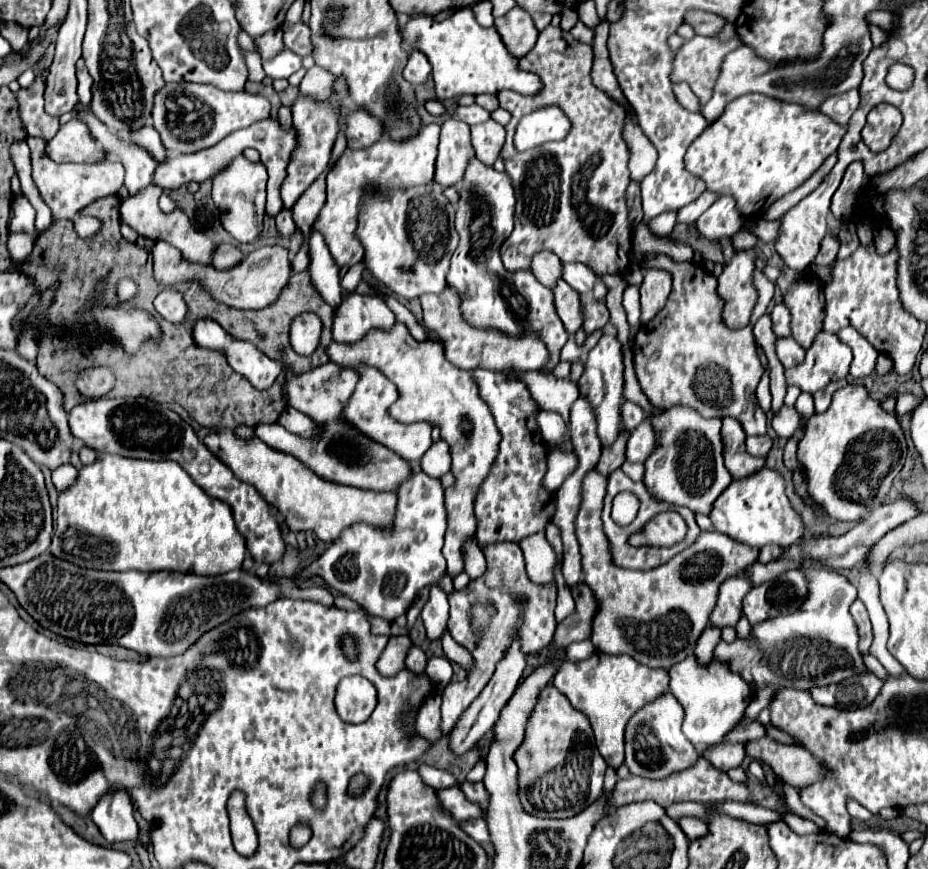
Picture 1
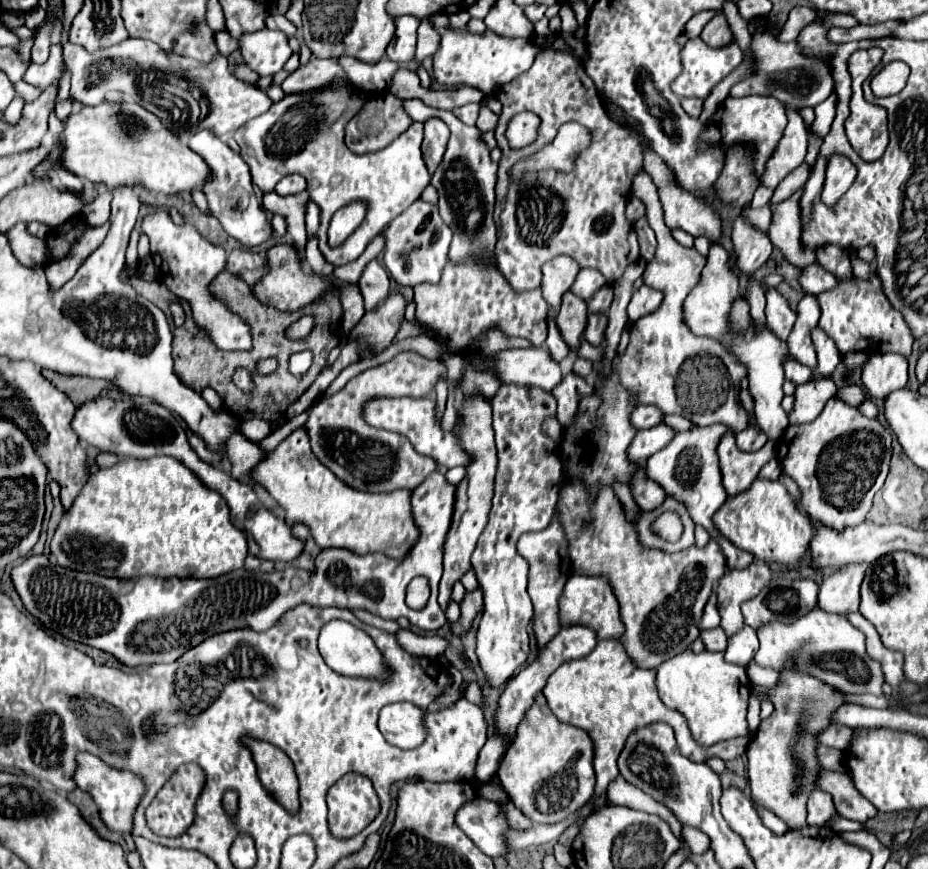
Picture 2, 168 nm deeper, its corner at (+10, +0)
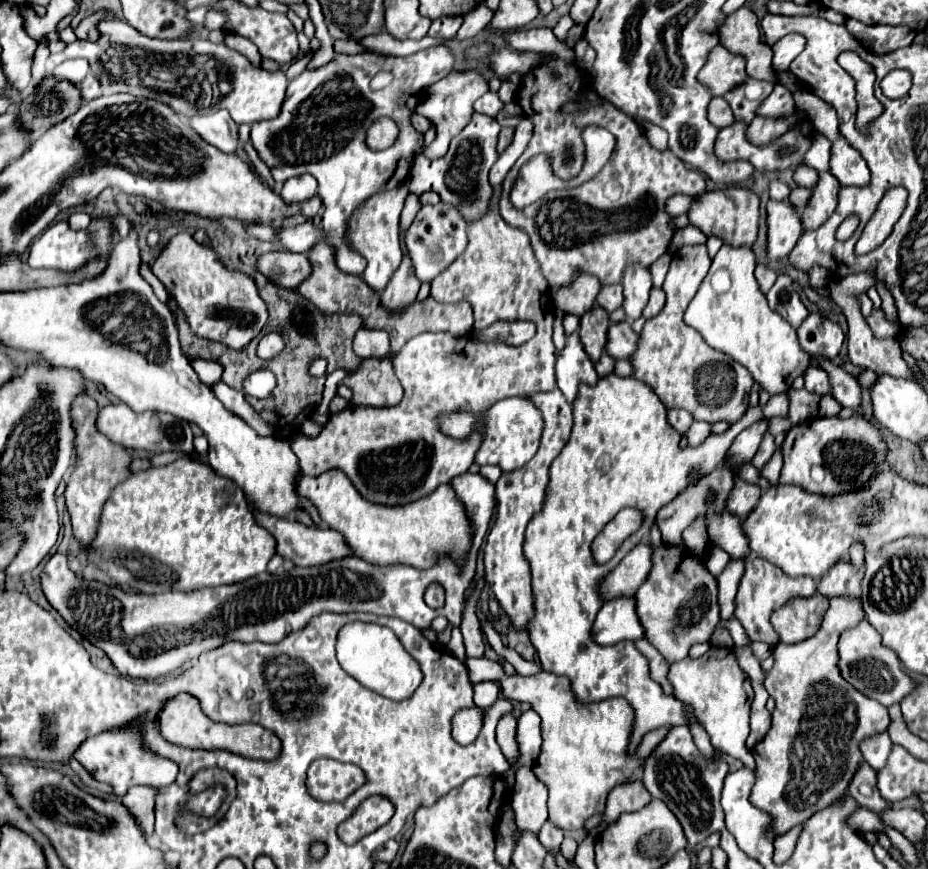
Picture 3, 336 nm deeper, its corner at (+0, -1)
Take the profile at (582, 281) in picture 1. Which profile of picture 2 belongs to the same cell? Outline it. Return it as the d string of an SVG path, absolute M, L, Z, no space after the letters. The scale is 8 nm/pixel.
M580 269L578 277L574 281L574 287L570 287L570 291L578 297L582 297L584 301L588 301L602 285L606 285L606 279L594 271L594 269Z

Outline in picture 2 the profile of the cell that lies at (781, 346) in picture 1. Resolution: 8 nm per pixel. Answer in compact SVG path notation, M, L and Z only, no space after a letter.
M788 357L784 361L784 373L786 373L786 379L796 383L796 385L802 385L802 383L810 381L810 367L794 361L792 357Z

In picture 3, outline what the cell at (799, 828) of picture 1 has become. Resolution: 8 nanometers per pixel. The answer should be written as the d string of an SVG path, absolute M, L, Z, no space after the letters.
M832 598L820 630L812 638L798 644L778 644L772 650L774 668L768 672L764 686L768 694L776 700L776 710L772 712L772 728L768 730L764 740L758 742L752 750L756 760L756 770L754 770L756 782L750 794L750 802L758 810L770 814L772 818L770 828L776 836L788 832L798 824L804 824L810 816L814 816L816 812L838 800L848 790L852 776L862 764L860 742L886 732L890 724L888 710L884 710L880 702L860 694L852 684L844 682L840 668L836 666L838 636L842 634L842 630L856 626L862 618L864 618L864 610L856 600Z

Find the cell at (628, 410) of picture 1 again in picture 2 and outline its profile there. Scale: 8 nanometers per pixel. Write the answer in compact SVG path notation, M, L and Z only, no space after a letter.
M638 405L632 415L630 415L630 421L634 425L634 429L644 429L644 427L652 427L652 425L658 425L662 421L662 411L654 409L654 407L642 407Z

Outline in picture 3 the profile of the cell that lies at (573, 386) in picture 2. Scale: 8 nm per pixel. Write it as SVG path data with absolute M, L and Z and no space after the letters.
M572 332L566 336L566 346L558 352L556 358L558 358L556 360L558 388L568 398L568 402L576 398L580 382L586 382L590 386L596 384L598 374L594 370L592 360L588 358L588 354L582 348L578 332Z

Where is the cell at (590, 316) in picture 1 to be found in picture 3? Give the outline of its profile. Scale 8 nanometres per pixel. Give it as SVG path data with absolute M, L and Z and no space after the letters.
M628 322L612 324L608 330L606 352L616 360L630 360L632 354L636 352L638 340L640 340L640 334L636 334Z

